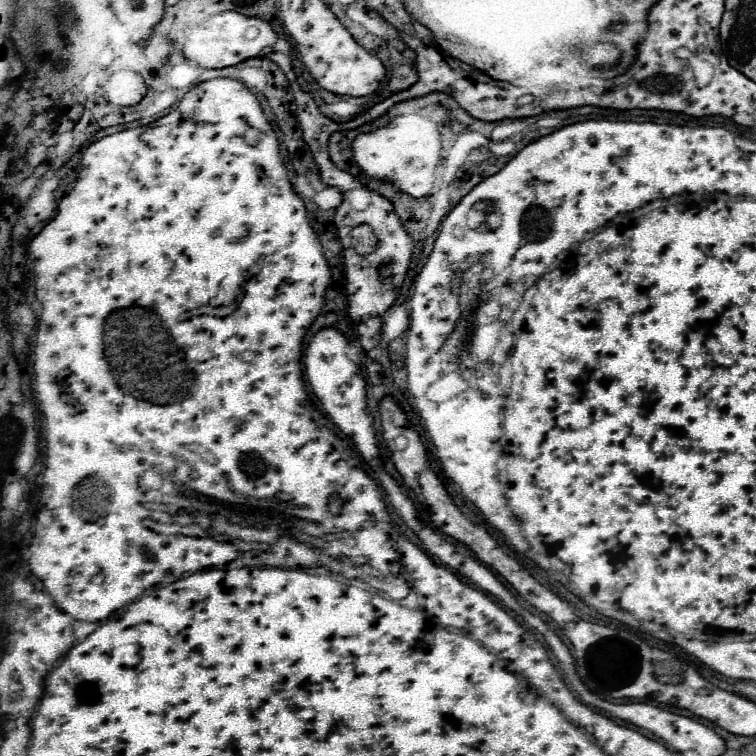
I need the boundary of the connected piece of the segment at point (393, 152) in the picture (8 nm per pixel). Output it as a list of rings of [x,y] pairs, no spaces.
[[[404,114],[390,120],[386,126],[360,134],[354,140],[352,154],[360,170],[372,180],[386,180],[396,190],[410,194],[412,198],[424,198],[432,190],[434,171],[439,166],[449,168],[456,180],[456,172],[466,162],[468,154],[476,148],[476,141],[469,135],[452,134],[442,124],[432,122],[420,114]]]

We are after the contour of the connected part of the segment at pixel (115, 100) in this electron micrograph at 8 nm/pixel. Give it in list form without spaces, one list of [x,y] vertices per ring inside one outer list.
[[[134,74],[130,80],[112,80],[106,88],[106,100],[116,106],[136,106],[146,96],[144,80],[138,80]]]

